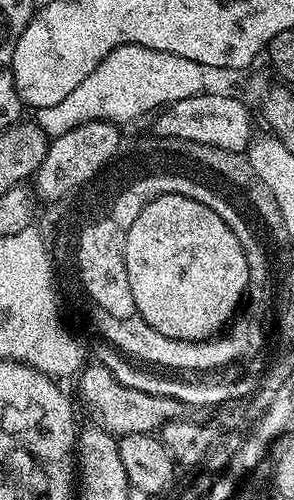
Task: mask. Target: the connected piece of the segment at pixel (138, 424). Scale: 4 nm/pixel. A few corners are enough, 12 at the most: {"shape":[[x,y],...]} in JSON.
{"shape":[[80,371],[81,398],[111,434],[153,434],[187,406],[120,382]]}

